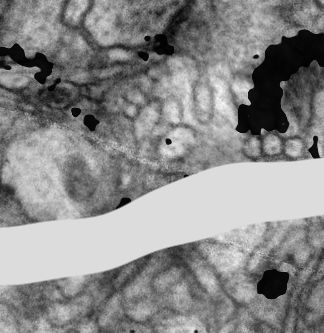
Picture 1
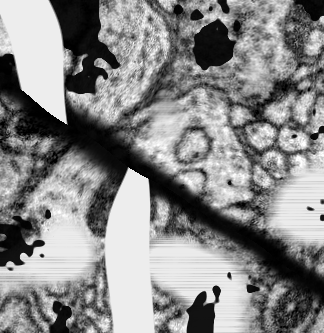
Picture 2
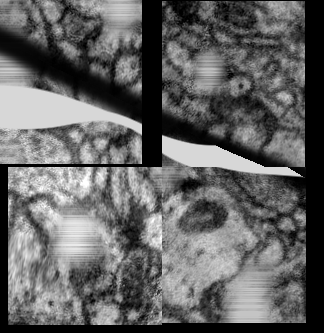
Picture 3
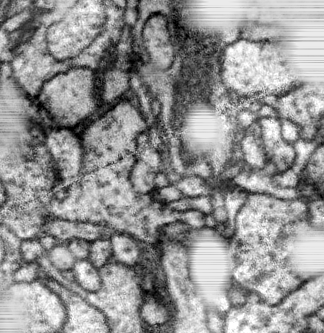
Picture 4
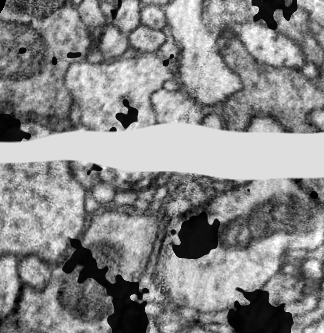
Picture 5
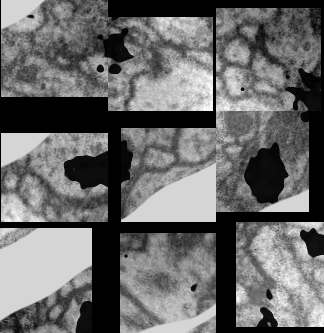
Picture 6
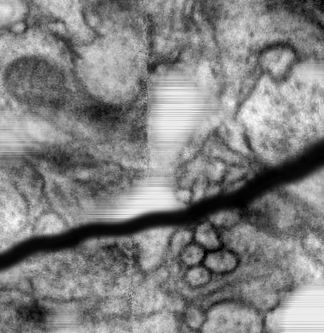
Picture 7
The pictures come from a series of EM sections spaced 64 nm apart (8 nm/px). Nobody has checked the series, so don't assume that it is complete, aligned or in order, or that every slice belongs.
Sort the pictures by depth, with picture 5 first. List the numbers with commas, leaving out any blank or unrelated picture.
5, 6, 2, 3, 1, 7, 4

